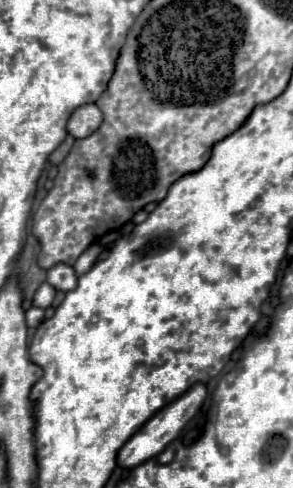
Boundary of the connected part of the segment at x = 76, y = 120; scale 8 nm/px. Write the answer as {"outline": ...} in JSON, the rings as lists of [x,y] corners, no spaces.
{"outline":[[[90,103],[90,105],[82,105],[78,107],[70,119],[68,119],[68,133],[74,137],[74,139],[82,139],[82,137],[88,137],[92,135],[102,123],[102,113],[100,109]]]}

